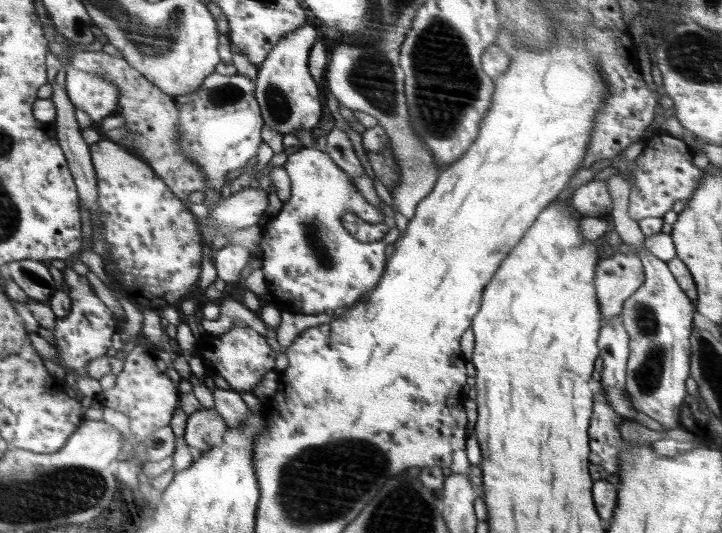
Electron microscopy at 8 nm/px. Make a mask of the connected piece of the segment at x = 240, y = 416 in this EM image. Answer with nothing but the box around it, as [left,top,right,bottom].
[213,388,249,428]

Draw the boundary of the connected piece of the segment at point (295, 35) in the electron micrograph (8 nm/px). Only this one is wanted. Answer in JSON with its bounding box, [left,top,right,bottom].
[257,23,322,136]

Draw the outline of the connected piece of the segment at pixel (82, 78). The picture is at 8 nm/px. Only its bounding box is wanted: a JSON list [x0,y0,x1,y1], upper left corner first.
[67,66,120,122]

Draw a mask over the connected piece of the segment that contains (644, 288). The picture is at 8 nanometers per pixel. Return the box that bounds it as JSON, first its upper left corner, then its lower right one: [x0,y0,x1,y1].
[608,172,694,430]

